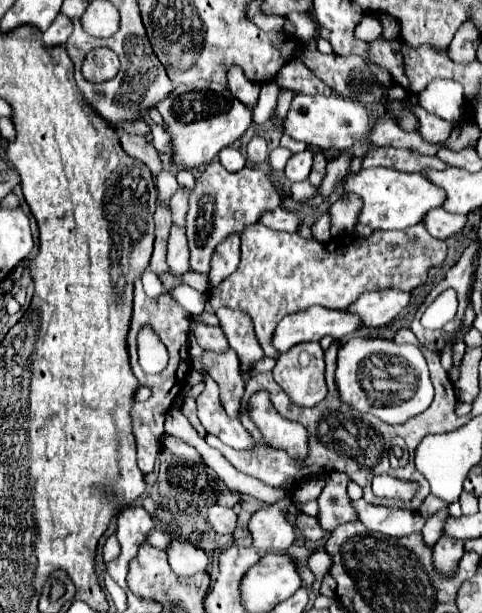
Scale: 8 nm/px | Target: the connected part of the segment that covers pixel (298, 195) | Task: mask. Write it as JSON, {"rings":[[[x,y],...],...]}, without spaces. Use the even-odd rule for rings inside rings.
{"rings":[[[303,181],[303,183],[293,183],[291,185],[291,193],[293,193],[295,201],[303,201],[307,197],[313,197],[317,193],[317,189],[311,187],[307,181]]]}

